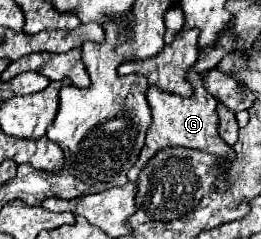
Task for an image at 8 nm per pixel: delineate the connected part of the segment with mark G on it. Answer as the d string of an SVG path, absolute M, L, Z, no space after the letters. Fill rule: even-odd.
M223 38L219 48L209 48L209 50L205 50L205 52L199 54L197 64L191 68L191 72L187 76L189 82L193 84L193 90L195 90L195 94L191 98L181 98L177 94L165 94L165 92L153 88L153 86L147 90L147 102L151 106L153 122L149 126L147 140L145 140L145 146L143 146L143 150L139 154L139 160L131 168L131 172L127 174L131 182L135 182L135 184L139 182L139 172L141 172L143 164L147 164L147 160L151 160L151 156L155 156L155 152L159 152L163 148L193 148L193 150L209 152L209 154L217 156L217 164L213 166L213 172L217 176L221 176L221 178L227 178L227 174L223 172L223 168L227 168L229 162L235 160L235 150L229 144L223 144L223 140L217 134L217 112L215 112L217 100L203 88L203 82L201 82L201 76L199 76L199 72L215 68L215 64L229 52L229 46L225 46L225 42L231 42L231 46L235 46L233 38L231 40Z

